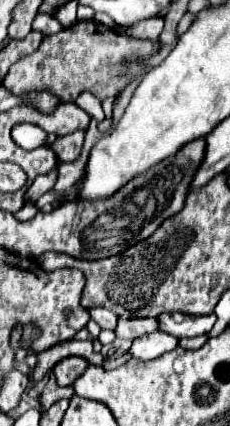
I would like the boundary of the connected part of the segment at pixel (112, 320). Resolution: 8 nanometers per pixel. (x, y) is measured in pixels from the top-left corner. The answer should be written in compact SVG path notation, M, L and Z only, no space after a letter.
M89 308L91 320L95 320L103 330L115 330L117 316L107 308Z

